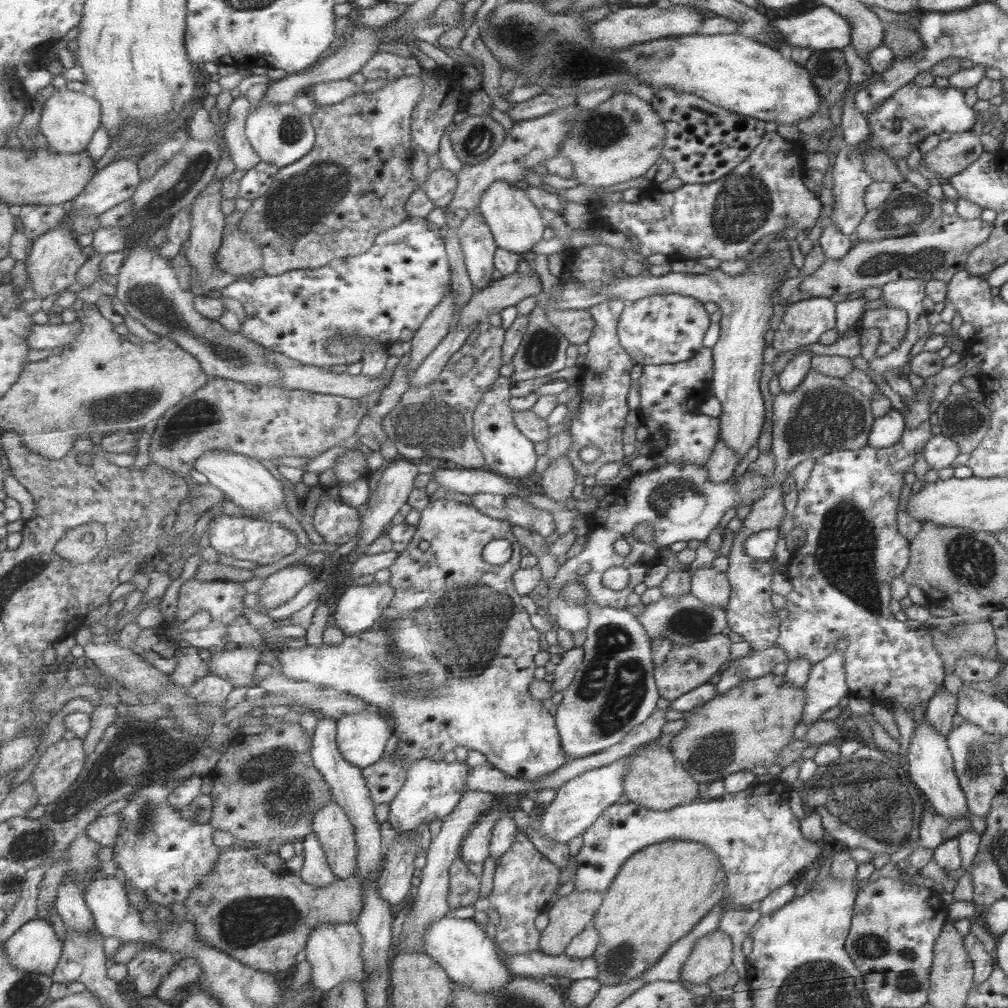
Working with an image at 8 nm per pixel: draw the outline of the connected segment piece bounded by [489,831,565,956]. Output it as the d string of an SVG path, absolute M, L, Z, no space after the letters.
M526 831L518 833L513 849L496 862L495 886L489 897L494 909L501 915L501 922L497 925L499 931L496 941L500 942L506 953L519 956L542 951L543 930L538 930L536 918L550 908L554 893L562 886L564 872L565 869L560 864L552 862Z

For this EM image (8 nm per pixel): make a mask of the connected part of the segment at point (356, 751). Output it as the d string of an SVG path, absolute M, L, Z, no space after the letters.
M366 710L339 719L339 746L345 758L361 770L386 761L386 746L395 734L380 710Z

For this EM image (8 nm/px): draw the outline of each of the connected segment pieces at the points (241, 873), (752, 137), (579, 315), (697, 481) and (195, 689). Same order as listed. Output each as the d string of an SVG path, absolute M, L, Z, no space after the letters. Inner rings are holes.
M234 845L230 848L223 849L222 856L220 857L217 869L214 869L214 873L210 873L210 876L206 877L206 880L198 884L198 888L194 889L194 893L190 895L190 900L186 901L186 906L190 908L190 913L194 916L196 925L198 925L198 939L200 941L206 941L214 947L224 949L228 954L231 954L233 958L244 962L247 966L255 967L257 970L266 971L269 973L279 973L285 970L290 970L292 966L298 965L298 954L302 950L306 951L306 946L309 945L310 936L312 932L322 924L346 924L346 923L356 923L357 920L362 916L366 908L366 883L362 881L362 877L356 874L353 877L344 879L338 879L334 881L334 884L328 886L314 886L310 883L304 881L301 874L296 874L292 872L274 872L264 866L264 864L258 860L256 856L252 855L251 850L244 849Z
M662 87L654 92L650 102L666 128L662 156L674 166L673 176L684 183L709 183L726 178L760 144L766 121L744 116L686 91Z
M548 308L546 311L548 311L550 321L558 326L574 345L587 344L590 336L594 333L594 328L596 328L594 318L588 309L558 310L558 308Z
M670 462L666 466L654 467L646 474L634 474L629 482L630 488L624 490L624 499L615 500L606 509L596 509L590 513L586 520L589 524L588 541L579 555L572 557L560 567L558 579L550 584L548 609L558 620L558 624L573 633L585 630L589 626L590 612L584 604L576 604L566 600L564 587L578 579L588 591L588 597L594 599L594 604L599 607L611 607L612 610L624 609L630 593L634 593L635 586L643 582L647 575L646 562L654 560L661 548L666 548L678 541L700 540L705 541L713 528L718 525L725 512L732 507L752 505L762 499L764 492L773 486L772 477L760 477L752 470L746 470L737 480L730 478L724 483L708 483L708 470L700 464L686 464L686 462ZM638 524L652 524L654 530L654 544L638 541L634 538L634 528ZM620 539L628 542L628 554L620 555L617 543ZM582 564L590 564L588 575L578 575L578 568ZM612 566L624 566L630 572L628 586L622 590L606 588L601 582L604 571Z
M212 674L211 676L200 678L189 689L189 694L196 698L198 703L221 706L228 702L228 696L236 688L232 682L228 682L221 675Z

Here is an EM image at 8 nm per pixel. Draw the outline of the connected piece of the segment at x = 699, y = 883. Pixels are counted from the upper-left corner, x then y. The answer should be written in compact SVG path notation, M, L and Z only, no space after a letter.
M682 840L658 842L633 854L604 893L605 901L592 920L594 928L601 932L601 944L593 958L598 963L597 979L604 986L616 986L640 978L728 894L726 872L716 854L700 842Z

